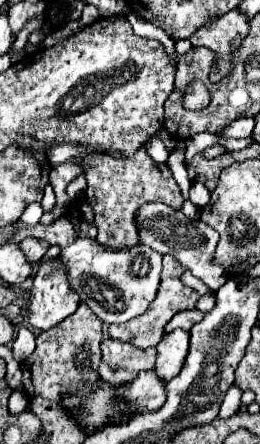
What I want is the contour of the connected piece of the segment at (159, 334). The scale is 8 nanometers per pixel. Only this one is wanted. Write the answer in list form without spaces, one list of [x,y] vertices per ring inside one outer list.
[[[164,255],[164,269],[162,269],[162,285],[158,291],[158,297],[152,301],[150,309],[142,315],[142,317],[134,317],[122,325],[110,325],[108,333],[112,339],[118,341],[126,341],[132,343],[140,349],[148,349],[148,347],[156,347],[158,341],[164,337],[164,325],[170,321],[170,317],[174,317],[178,311],[186,311],[186,309],[194,309],[196,301],[198,301],[198,293],[190,287],[186,287],[180,281],[180,275],[186,271],[186,267],[182,267],[178,261],[174,261],[172,255]]]

